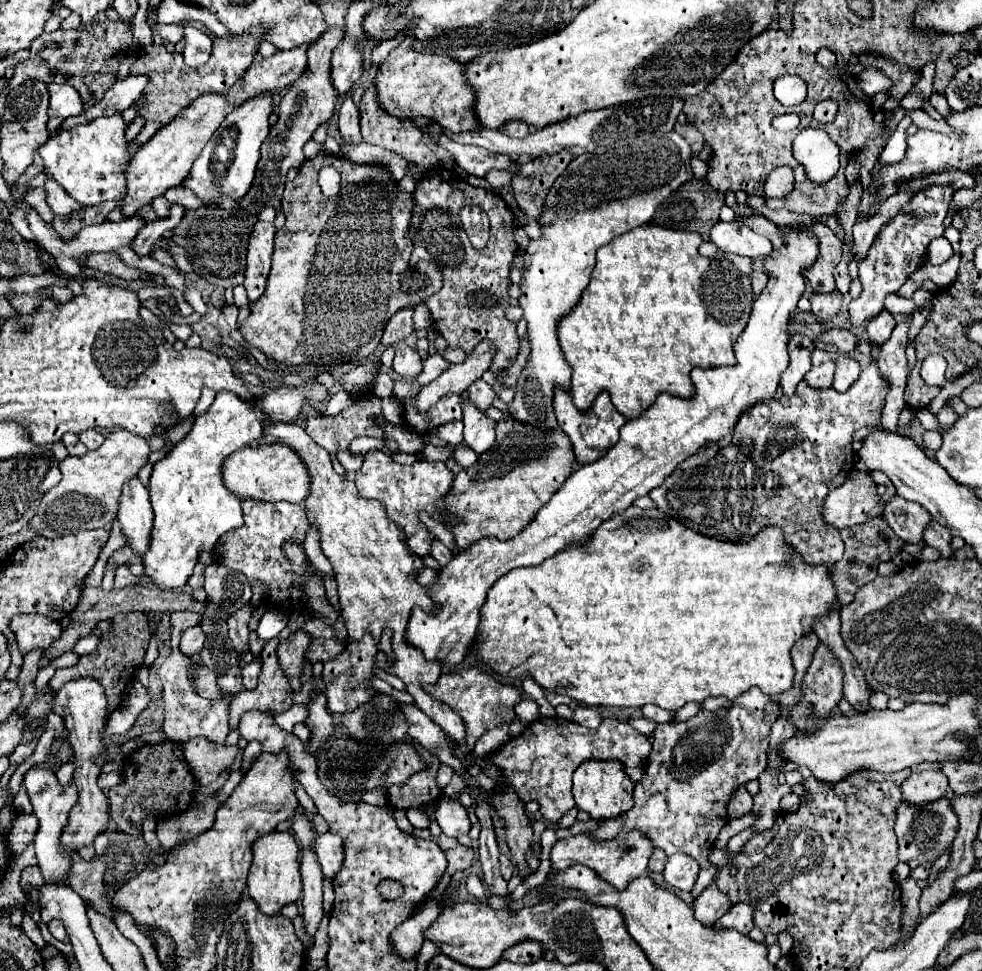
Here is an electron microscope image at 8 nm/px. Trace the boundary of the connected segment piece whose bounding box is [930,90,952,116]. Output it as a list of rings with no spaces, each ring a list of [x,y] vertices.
[[[932,90],[932,94],[930,94],[930,104],[932,104],[942,116],[950,116],[950,114],[952,114],[952,108],[948,108],[948,102],[944,100],[944,94],[940,94],[940,92],[936,92],[936,90]]]

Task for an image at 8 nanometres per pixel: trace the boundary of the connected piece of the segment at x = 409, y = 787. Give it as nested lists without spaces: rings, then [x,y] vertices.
[[[412,742],[418,752],[424,756],[426,760],[426,768],[414,776],[410,776],[410,780],[400,786],[400,788],[388,788],[388,800],[390,806],[394,810],[408,810],[408,808],[420,808],[424,804],[436,802],[440,798],[440,788],[436,786],[436,772],[438,772],[438,758],[432,756],[426,748],[422,748],[420,744]]]

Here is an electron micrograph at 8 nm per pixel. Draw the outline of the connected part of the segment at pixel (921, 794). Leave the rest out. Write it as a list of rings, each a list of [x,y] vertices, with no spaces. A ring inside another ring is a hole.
[[[918,772],[910,774],[902,782],[902,800],[908,804],[926,804],[936,798],[942,798],[948,790],[948,778],[938,772]]]

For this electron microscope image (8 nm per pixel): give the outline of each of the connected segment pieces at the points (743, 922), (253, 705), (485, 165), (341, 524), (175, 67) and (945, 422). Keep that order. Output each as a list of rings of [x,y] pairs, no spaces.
[[[736,904],[714,926],[716,926],[716,930],[734,928],[740,934],[748,934],[754,928],[754,924],[752,924],[752,908],[748,908],[748,904]]]
[[[278,638],[266,642],[262,650],[262,672],[258,678],[258,688],[242,690],[232,698],[230,702],[232,730],[238,728],[240,716],[244,712],[258,710],[258,712],[268,712],[268,714],[280,714],[292,706],[294,692],[288,680],[284,680],[280,666],[276,664],[276,644],[278,644]]]
[[[444,134],[440,138],[442,140],[438,144],[456,158],[456,164],[460,168],[464,168],[468,174],[472,174],[476,178],[486,178],[486,174],[490,170],[506,170],[512,176],[518,172],[518,166],[506,154],[492,154],[492,152],[488,152],[484,148],[476,148],[476,146],[472,146],[472,148],[460,146],[450,136],[444,136]]]
[[[268,424],[264,428],[264,436],[260,440],[254,440],[250,446],[262,446],[262,444],[286,444],[290,446],[310,474],[310,492],[306,496],[306,516],[310,526],[314,526],[320,532],[320,548],[322,554],[330,560],[334,578],[338,584],[338,598],[342,606],[342,618],[348,628],[348,638],[360,640],[364,632],[372,632],[374,640],[380,640],[380,634],[384,628],[392,628],[392,652],[396,656],[396,662],[388,662],[388,658],[378,652],[378,666],[394,676],[398,676],[404,684],[408,694],[416,700],[416,706],[426,712],[450,740],[464,742],[464,722],[458,714],[454,714],[446,704],[434,700],[422,690],[422,684],[434,684],[440,678],[440,664],[430,662],[424,658],[424,654],[404,640],[408,616],[414,606],[420,608],[436,608],[432,600],[428,600],[428,590],[424,586],[416,584],[414,572],[418,572],[424,564],[422,560],[410,552],[404,540],[404,532],[400,532],[400,526],[392,524],[386,516],[386,510],[378,500],[366,500],[360,498],[356,492],[356,484],[352,480],[346,480],[344,476],[338,476],[332,468],[330,454],[320,448],[298,424]]]
[[[252,26],[248,32],[242,32],[242,34],[228,34],[228,36],[214,38],[210,62],[206,62],[204,66],[198,66],[198,68],[186,66],[182,60],[182,54],[170,52],[164,44],[142,46],[138,50],[138,60],[130,68],[130,74],[148,76],[150,82],[144,88],[144,106],[138,108],[138,114],[144,118],[144,126],[142,126],[140,134],[136,136],[136,140],[128,144],[128,156],[132,158],[136,148],[146,144],[160,128],[170,124],[178,116],[178,112],[182,108],[186,108],[188,104],[192,104],[198,96],[208,94],[208,92],[226,92],[236,80],[240,80],[254,60],[258,46],[264,40],[264,32],[266,30],[262,26]]]
[[[946,402],[946,404],[944,404],[944,408],[938,412],[938,420],[940,420],[940,424],[942,424],[944,428],[952,426],[952,424],[956,422],[956,418],[958,418],[958,414],[952,410],[950,402]]]

